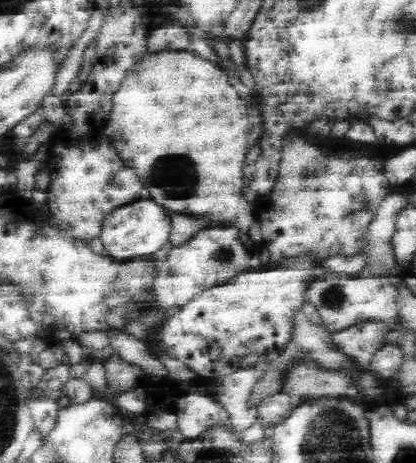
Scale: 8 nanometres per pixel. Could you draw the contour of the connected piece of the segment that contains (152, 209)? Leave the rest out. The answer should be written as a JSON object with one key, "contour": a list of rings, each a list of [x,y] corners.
{"contour":[[[147,197],[137,203],[116,208],[107,215],[96,246],[104,254],[118,261],[143,259],[143,257],[159,258],[163,253],[157,253],[157,251],[169,241],[171,226],[172,219],[167,215],[165,208]]]}

